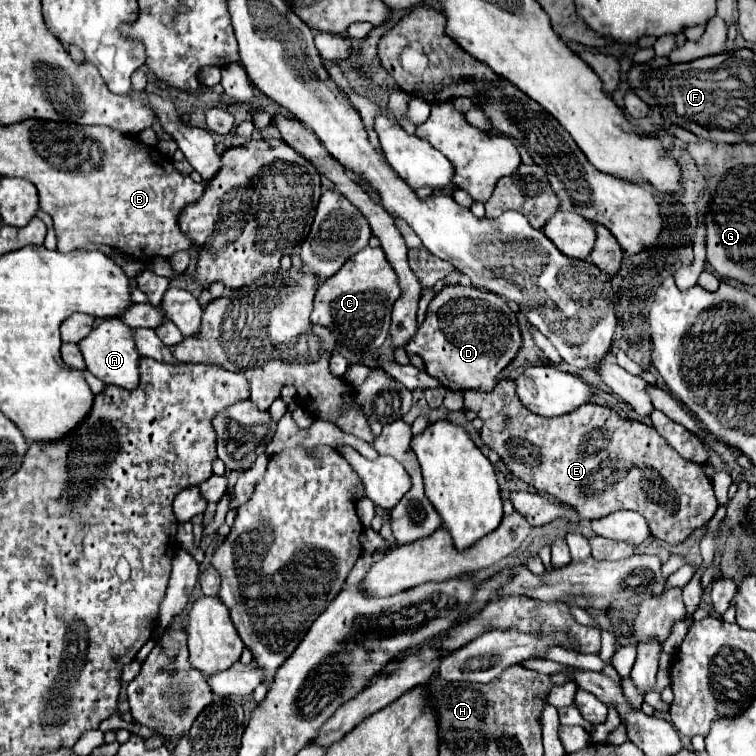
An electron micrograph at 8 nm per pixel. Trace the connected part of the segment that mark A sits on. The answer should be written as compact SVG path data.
M110 318L110 320L104 320L98 328L94 328L90 332L90 336L86 336L82 342L78 342L78 346L86 360L86 370L90 370L90 374L100 378L104 384L122 386L126 390L134 390L138 386L140 354L134 344L134 328L130 328L128 324L124 324L118 318Z

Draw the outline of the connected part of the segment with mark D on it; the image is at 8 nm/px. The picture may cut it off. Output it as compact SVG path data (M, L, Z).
M454 284L454 286L444 286L442 292L432 298L430 304L432 304L432 320L430 320L430 310L428 310L428 318L424 320L424 324L416 330L416 334L408 342L408 354L410 356L420 354L424 360L426 372L430 376L438 378L442 382L442 386L448 390L460 390L460 392L492 390L498 382L500 372L516 358L516 354L522 346L518 318L510 310L508 302L502 296L492 294L488 290Z

